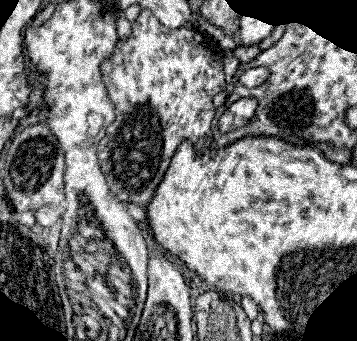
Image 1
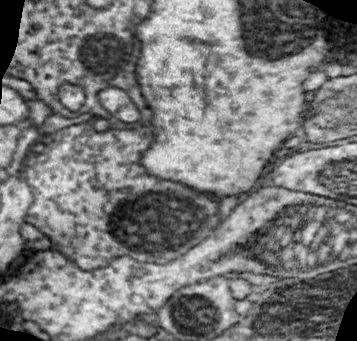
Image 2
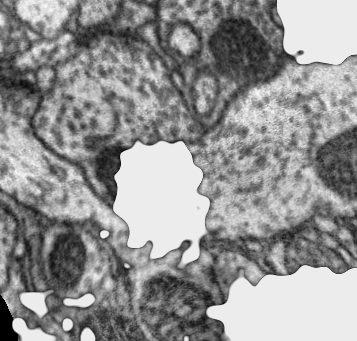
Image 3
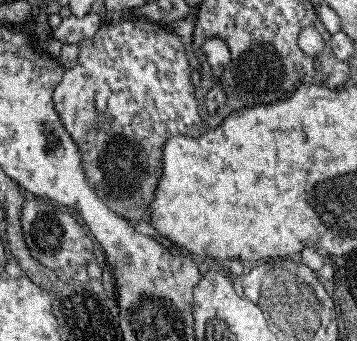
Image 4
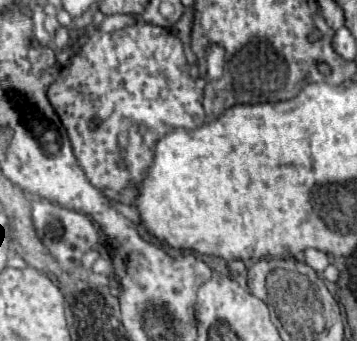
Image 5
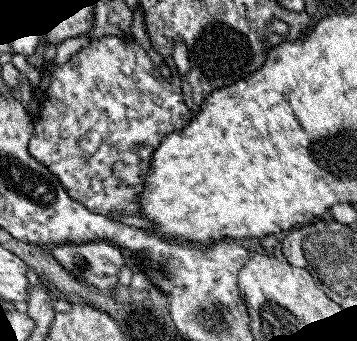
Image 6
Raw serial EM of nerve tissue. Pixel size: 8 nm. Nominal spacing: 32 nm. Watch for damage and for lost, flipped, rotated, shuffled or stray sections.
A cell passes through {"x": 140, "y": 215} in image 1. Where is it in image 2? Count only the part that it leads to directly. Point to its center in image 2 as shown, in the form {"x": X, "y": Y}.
{"x": 228, "y": 204}

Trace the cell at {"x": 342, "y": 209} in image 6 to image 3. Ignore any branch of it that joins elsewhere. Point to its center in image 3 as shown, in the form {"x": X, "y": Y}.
{"x": 326, "y": 224}

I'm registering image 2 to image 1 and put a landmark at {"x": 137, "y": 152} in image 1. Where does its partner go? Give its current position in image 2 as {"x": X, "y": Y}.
{"x": 157, "y": 223}

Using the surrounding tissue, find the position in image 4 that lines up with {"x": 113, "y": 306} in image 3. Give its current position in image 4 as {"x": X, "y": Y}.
{"x": 97, "y": 294}

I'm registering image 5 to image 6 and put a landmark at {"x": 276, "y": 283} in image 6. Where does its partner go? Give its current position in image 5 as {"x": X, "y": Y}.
{"x": 232, "y": 308}

